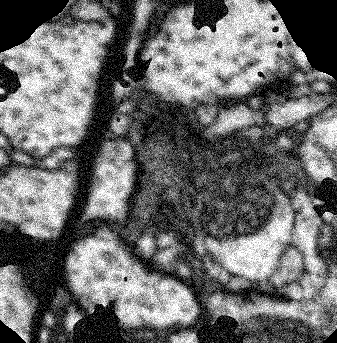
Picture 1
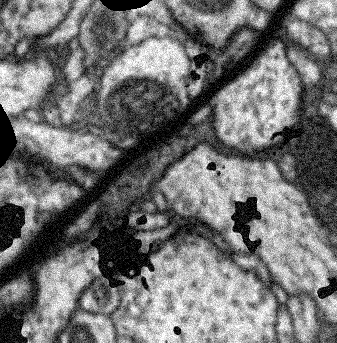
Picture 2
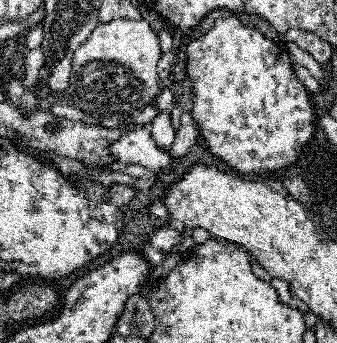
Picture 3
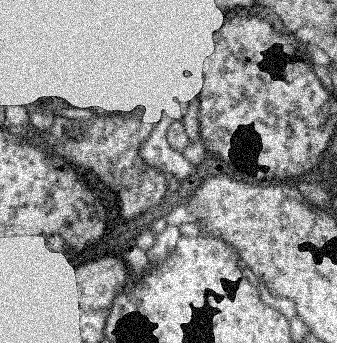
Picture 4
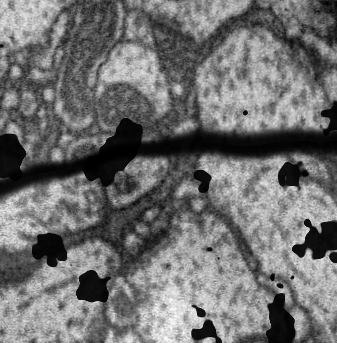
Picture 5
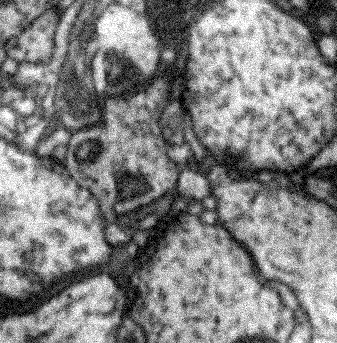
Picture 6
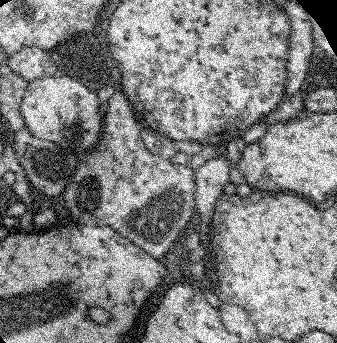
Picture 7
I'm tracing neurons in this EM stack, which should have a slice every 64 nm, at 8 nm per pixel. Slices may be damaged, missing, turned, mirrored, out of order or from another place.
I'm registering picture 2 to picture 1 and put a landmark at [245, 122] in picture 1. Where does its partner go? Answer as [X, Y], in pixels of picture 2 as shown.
[82, 163]

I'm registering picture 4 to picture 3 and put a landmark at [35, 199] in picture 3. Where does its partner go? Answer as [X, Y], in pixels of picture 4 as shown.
[20, 197]

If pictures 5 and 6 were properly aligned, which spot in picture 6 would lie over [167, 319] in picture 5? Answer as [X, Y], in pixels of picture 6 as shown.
[169, 325]

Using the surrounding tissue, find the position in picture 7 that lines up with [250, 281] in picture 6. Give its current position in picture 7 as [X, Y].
[311, 217]

